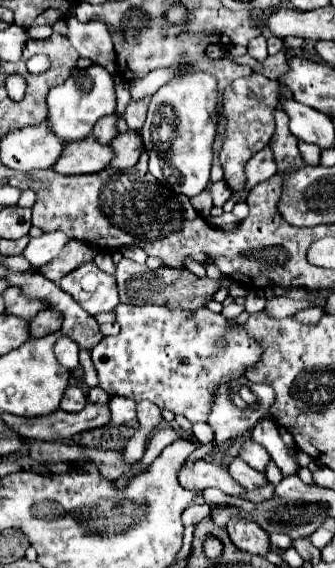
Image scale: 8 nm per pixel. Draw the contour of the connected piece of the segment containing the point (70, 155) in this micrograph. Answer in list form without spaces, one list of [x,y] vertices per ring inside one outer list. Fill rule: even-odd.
[[[93,137],[73,141],[63,147],[61,159],[51,167],[61,175],[87,175],[97,173],[109,165],[113,151],[109,145],[99,145]]]

